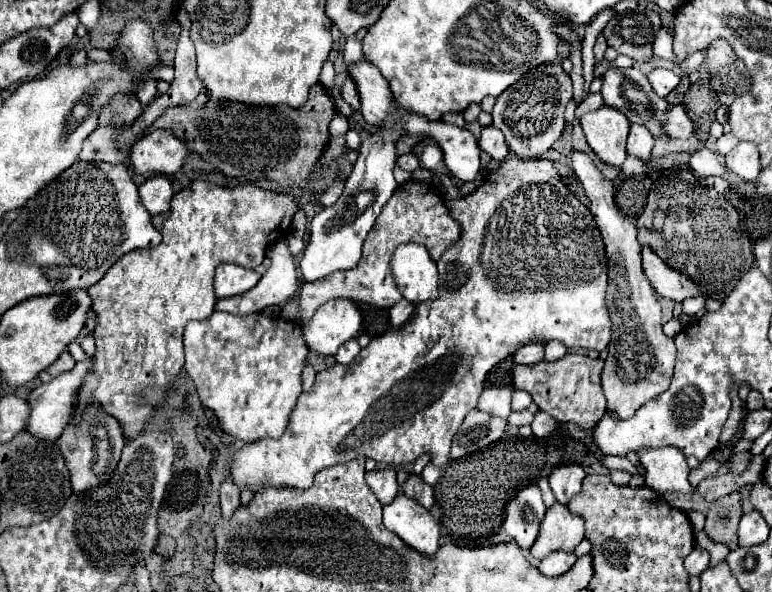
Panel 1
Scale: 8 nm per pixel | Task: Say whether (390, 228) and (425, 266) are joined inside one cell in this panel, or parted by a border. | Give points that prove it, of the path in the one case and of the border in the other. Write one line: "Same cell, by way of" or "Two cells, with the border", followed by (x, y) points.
Two cells, with the border (403, 297), (392, 272), (391, 261), (395, 251), (404, 244), (421, 244), (430, 253), (430, 258), (437, 261)

